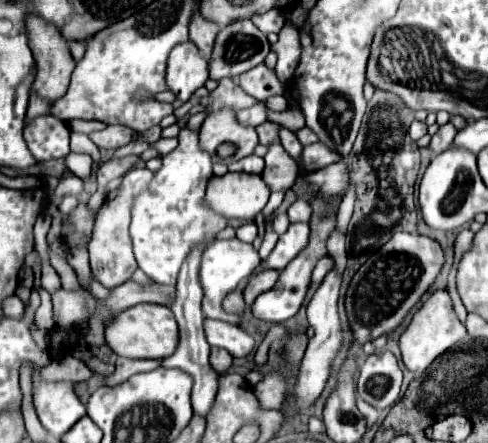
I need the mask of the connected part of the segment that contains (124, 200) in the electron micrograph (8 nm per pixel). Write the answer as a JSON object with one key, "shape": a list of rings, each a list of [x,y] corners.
{"shape":[[[134,167],[132,171],[128,171],[124,175],[122,185],[106,197],[104,205],[98,211],[94,235],[92,235],[92,241],[90,241],[90,247],[88,247],[90,267],[92,267],[96,281],[104,283],[110,289],[114,289],[114,287],[126,283],[128,279],[132,279],[132,275],[136,271],[136,259],[134,259],[134,253],[132,253],[132,241],[130,241],[130,233],[128,233],[130,209],[132,209],[134,197],[142,189],[146,189],[146,185],[150,183],[150,177],[152,177],[152,173],[146,167]]]}

